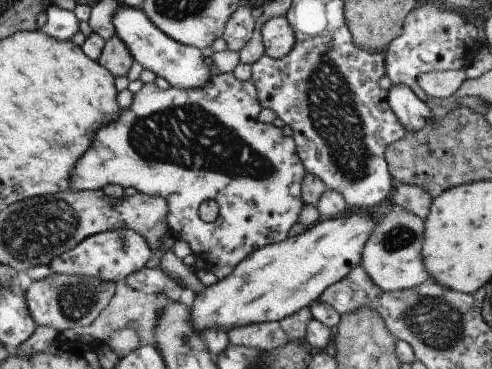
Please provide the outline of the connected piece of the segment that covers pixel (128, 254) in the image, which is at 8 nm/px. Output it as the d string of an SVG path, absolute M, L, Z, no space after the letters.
M120 228L85 239L85 242L72 251L57 257L49 267L55 274L83 275L117 284L144 269L153 253L154 250L145 236L130 228Z

